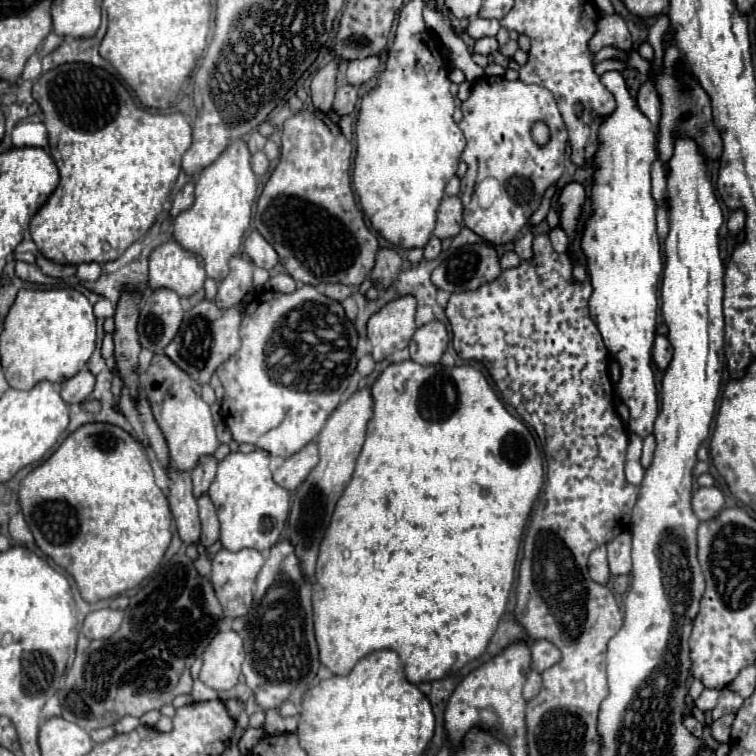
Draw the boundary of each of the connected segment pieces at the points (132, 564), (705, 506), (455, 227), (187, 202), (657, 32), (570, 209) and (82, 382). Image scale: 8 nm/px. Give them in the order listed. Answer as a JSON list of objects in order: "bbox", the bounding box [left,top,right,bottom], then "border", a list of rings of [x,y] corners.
[{"bbox":[18,424,172,602],"border":[[[84,424],[72,432],[44,464],[20,482],[18,498],[36,546],[76,580],[86,602],[114,598],[136,588],[144,578],[154,574],[172,540],[168,498],[154,482],[144,446],[112,424]]]},{"bbox":[692,488,724,520],"border":[[[700,488],[692,494],[692,508],[698,520],[710,520],[714,518],[720,508],[724,506],[724,496],[718,488]]]},{"bbox":[434,196,462,238],"border":[[[458,196],[444,198],[438,208],[438,222],[434,234],[438,238],[454,238],[462,230],[462,200]]]},{"bbox":[170,182,194,216],"border":[[[188,182],[188,184],[186,184],[186,186],[184,186],[176,196],[174,196],[170,214],[172,214],[172,216],[178,216],[178,214],[184,212],[186,208],[190,208],[192,202],[194,202],[194,184]]]},{"bbox":[648,14,670,60],"border":[[[662,14],[662,16],[658,16],[658,20],[650,26],[650,30],[648,30],[648,42],[650,42],[650,46],[654,48],[654,52],[656,52],[656,60],[658,60],[658,56],[662,56],[662,36],[664,36],[664,32],[670,28],[670,20],[668,20],[668,16],[666,14]]]},{"bbox":[560,182,586,238],"border":[[[572,182],[568,184],[562,192],[560,192],[560,226],[566,230],[566,234],[570,238],[574,238],[574,232],[576,232],[576,220],[578,220],[578,214],[580,214],[580,206],[584,204],[586,200],[586,194],[584,194],[584,186],[578,184],[578,182]]]},{"bbox":[60,368,94,404],"border":[[[88,368],[80,370],[76,376],[64,380],[60,384],[60,396],[66,404],[76,404],[76,402],[82,402],[94,388],[94,376]]]}]

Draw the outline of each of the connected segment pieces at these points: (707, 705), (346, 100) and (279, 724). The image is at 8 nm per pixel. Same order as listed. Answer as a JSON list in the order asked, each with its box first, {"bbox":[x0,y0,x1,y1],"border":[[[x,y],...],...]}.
[{"bbox":[696,688,720,712],"border":[[[706,688],[706,690],[700,694],[700,698],[696,700],[696,706],[698,706],[702,712],[708,712],[708,710],[712,710],[712,708],[716,706],[718,696],[720,696],[718,690],[710,690],[710,688]]]},{"bbox":[334,84,358,116],"border":[[[344,84],[336,90],[336,98],[334,98],[334,110],[344,116],[344,114],[350,114],[356,106],[356,100],[358,100],[358,88],[352,86],[352,84]]]},{"bbox":[264,716,298,734],"border":[[[266,716],[264,722],[264,734],[282,734],[282,732],[294,732],[298,726],[296,718],[286,716]]]}]

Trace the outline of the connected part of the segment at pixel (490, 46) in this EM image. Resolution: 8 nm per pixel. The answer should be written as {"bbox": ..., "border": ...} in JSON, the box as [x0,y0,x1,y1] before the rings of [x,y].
{"bbox":[474,38,498,56],"border":[[[480,38],[480,40],[474,44],[474,52],[484,54],[484,56],[488,56],[490,52],[496,52],[496,50],[498,50],[496,38]]]}

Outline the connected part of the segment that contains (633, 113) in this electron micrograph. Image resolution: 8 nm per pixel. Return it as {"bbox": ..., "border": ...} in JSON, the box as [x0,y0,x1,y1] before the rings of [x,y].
{"bbox":[580,70,662,436],"border":[[[610,70],[600,76],[600,82],[614,94],[616,108],[612,114],[602,118],[598,128],[598,150],[594,154],[594,176],[590,206],[592,214],[584,222],[584,232],[580,238],[582,252],[586,256],[588,274],[592,282],[590,296],[590,316],[596,322],[606,348],[622,366],[622,376],[618,382],[618,394],[630,408],[628,428],[630,432],[644,436],[644,428],[652,428],[658,416],[658,398],[652,372],[652,344],[656,336],[656,316],[658,316],[658,280],[662,276],[662,254],[656,236],[656,210],[658,204],[650,192],[650,170],[656,160],[656,136],[650,120],[638,108],[636,98],[632,98],[622,72]]]}

